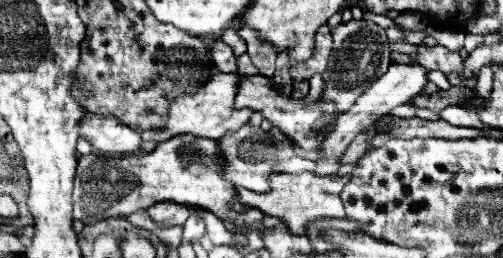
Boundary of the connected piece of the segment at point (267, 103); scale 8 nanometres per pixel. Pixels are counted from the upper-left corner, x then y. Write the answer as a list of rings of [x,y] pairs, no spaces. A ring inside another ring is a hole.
[[[242,76],[238,82],[238,94],[234,100],[234,108],[250,108],[254,112],[260,112],[264,116],[264,120],[268,120],[274,128],[278,128],[284,136],[288,136],[296,146],[300,146],[306,152],[316,150],[316,146],[320,144],[320,134],[324,134],[324,130],[328,130],[328,126],[324,126],[318,132],[312,132],[312,124],[316,118],[320,118],[320,114],[328,114],[332,116],[332,106],[328,106],[326,102],[314,102],[312,106],[304,106],[302,100],[294,100],[294,98],[284,98],[280,96],[270,78],[264,76]]]

